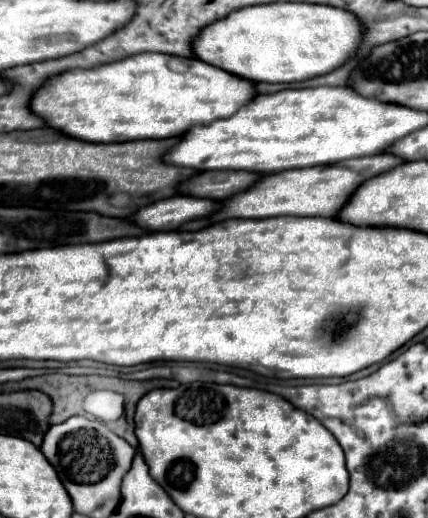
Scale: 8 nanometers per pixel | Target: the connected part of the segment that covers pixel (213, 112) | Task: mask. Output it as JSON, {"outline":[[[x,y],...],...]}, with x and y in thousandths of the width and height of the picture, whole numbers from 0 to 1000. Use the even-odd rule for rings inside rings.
{"outline":[[[322,102],[313,110],[294,110],[285,118],[248,122],[224,133],[173,133],[164,141],[145,141],[140,149],[117,153],[89,180],[79,183],[75,214],[93,218],[112,234],[112,245],[150,253],[154,261],[196,268],[196,272],[234,272],[234,276],[280,276],[280,272],[318,272],[318,268],[388,268],[439,257],[463,241],[491,241],[519,226],[542,226],[556,210],[593,195],[598,172],[584,153],[551,149],[523,133],[491,129],[486,122],[458,110],[407,110],[374,102]]]}

